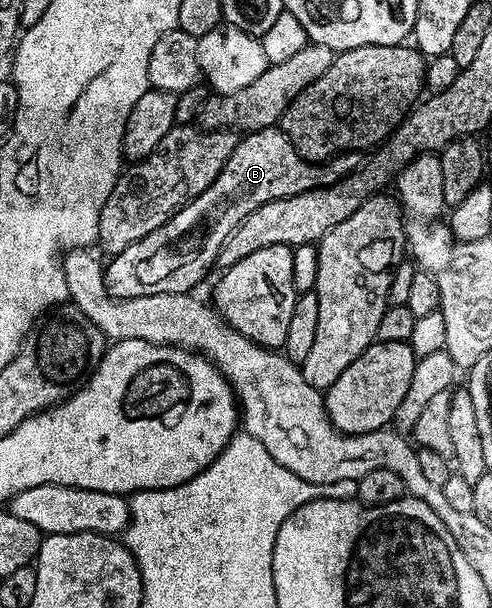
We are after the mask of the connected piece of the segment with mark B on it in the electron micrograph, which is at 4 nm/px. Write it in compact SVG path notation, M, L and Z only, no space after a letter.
M279 126L246 133L236 143L233 154L229 154L229 162L225 162L221 174L213 178L205 191L177 209L153 234L145 234L133 246L114 253L108 264L106 261L102 274L109 294L117 298L141 298L145 294L195 290L211 264L213 268L218 261L225 238L237 230L245 214L253 214L265 202L289 198L339 180L352 171L350 158L338 154L320 166L303 158Z

